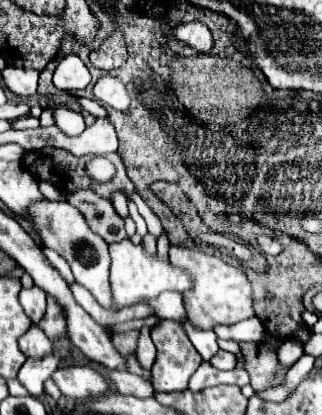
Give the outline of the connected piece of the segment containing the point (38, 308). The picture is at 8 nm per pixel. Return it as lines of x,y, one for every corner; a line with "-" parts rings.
30,287
30,289
22,289
20,291
20,303
26,311
26,315
38,323
46,311
46,293
40,287

